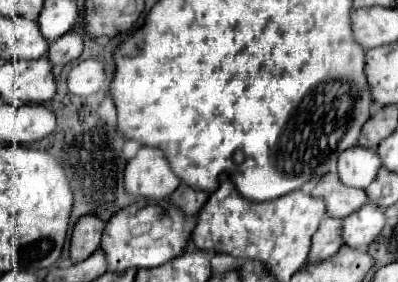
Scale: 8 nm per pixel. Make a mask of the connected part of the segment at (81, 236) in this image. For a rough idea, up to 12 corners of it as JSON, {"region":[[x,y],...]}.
{"region":[[97,216],[75,222],[69,246],[71,262],[99,250],[103,226]]}

